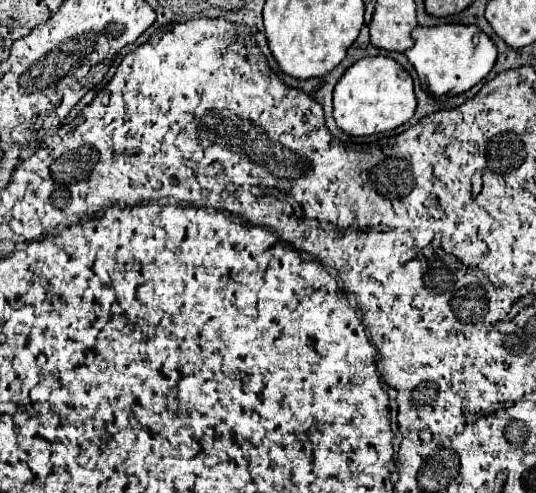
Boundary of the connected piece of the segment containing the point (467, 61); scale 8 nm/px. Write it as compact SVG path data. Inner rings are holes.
M444 23L436 27L416 27L412 39L414 45L406 51L406 57L414 65L422 89L434 97L452 97L472 89L492 71L498 57L494 41L476 25Z

